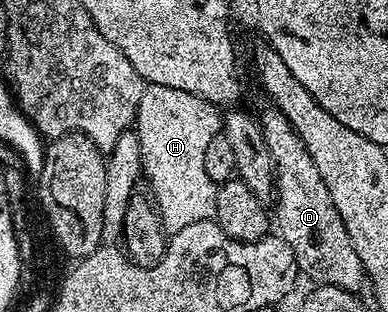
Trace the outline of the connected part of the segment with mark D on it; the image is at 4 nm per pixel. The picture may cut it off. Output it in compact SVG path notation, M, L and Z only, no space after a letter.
M268 106L264 113L259 113L260 129L266 138L266 146L270 146L270 154L276 163L276 191L274 196L274 220L280 223L278 234L294 250L297 269L304 272L310 279L316 280L317 285L329 284L338 286L347 292L359 293L360 287L365 287L366 277L362 258L354 250L354 242L350 242L350 234L346 234L346 222L342 222L342 214L334 207L330 198L330 190L326 190L326 182L318 174L318 166L314 166L314 158L306 150L302 138L294 131L292 124L274 106Z

